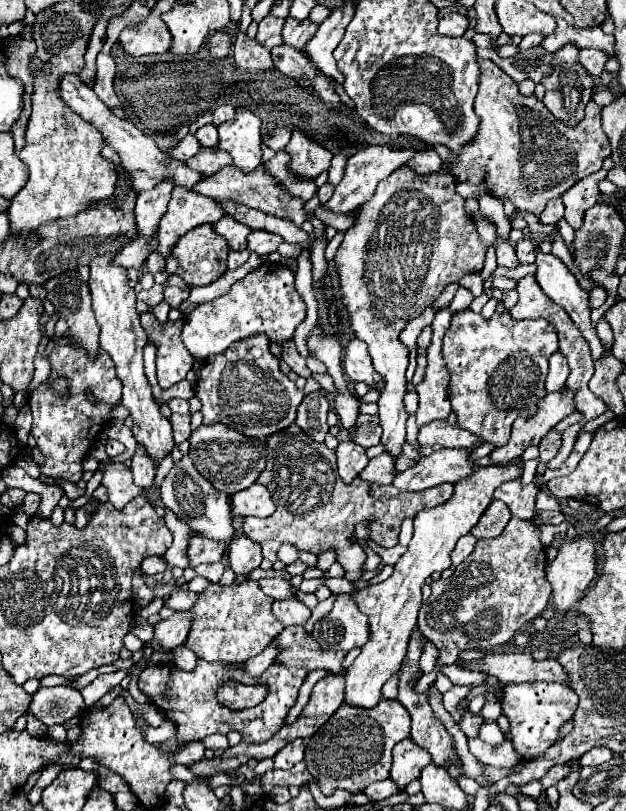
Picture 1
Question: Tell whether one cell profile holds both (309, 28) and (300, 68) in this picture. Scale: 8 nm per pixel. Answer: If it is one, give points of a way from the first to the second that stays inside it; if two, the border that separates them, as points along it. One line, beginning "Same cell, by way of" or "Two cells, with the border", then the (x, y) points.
Two cells, with the border (284, 43), (288, 44), (289, 46), (293, 46), (293, 48), (298, 48), (300, 51), (302, 51)

